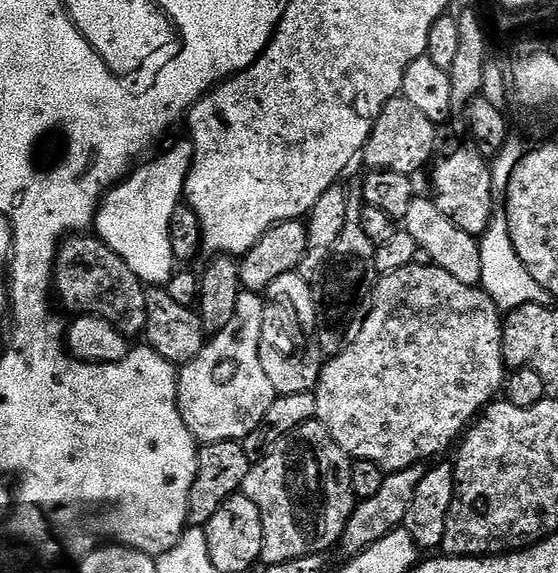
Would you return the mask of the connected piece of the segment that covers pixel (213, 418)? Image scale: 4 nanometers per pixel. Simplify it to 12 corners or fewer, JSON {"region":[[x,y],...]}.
{"region":[[261,294],[179,370],[197,442],[243,442],[266,419]]}

